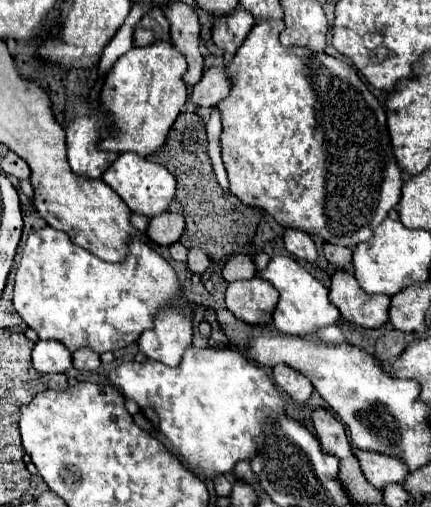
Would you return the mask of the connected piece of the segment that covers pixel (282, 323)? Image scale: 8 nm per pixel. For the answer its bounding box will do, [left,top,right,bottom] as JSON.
[260,255,340,335]

